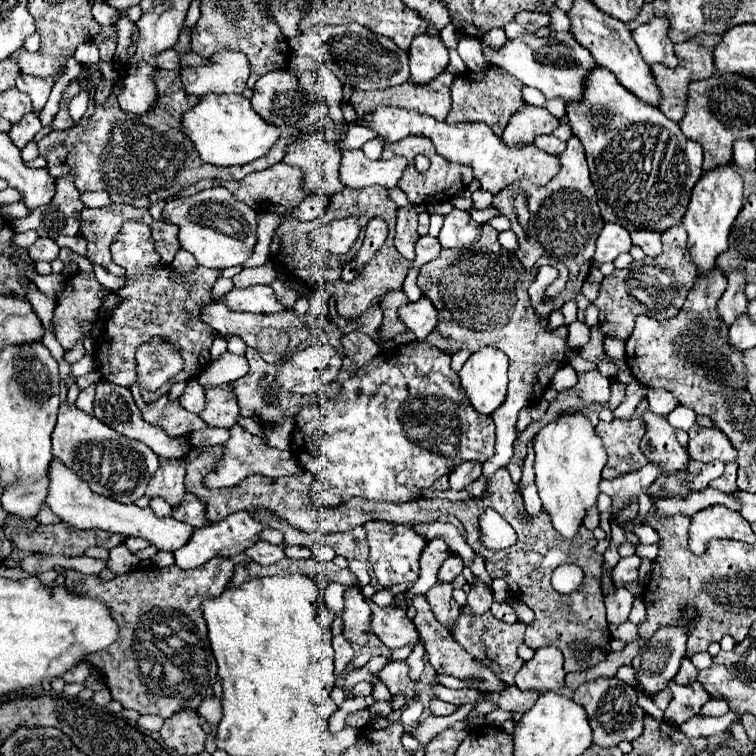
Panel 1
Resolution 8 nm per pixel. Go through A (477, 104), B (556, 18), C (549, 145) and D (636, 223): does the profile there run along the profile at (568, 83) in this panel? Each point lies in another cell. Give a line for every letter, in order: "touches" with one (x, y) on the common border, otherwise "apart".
A: touches (514, 77)
B: touches (560, 31)
C: apart
D: touches (583, 86)

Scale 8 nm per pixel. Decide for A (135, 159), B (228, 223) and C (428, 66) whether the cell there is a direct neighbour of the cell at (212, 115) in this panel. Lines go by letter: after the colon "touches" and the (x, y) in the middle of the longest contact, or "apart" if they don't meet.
A: touches (211, 163)
B: apart
C: apart

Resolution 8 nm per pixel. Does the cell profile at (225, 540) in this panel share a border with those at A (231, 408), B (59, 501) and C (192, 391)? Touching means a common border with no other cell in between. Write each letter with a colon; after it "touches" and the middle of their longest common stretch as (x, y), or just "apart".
A: apart
B: touches (187, 542)
C: apart

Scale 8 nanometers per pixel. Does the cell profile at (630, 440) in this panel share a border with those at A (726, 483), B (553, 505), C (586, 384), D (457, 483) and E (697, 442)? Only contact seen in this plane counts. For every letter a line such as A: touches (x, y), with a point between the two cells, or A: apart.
A: apart
B: touches (604, 449)
C: apart
D: apart
E: apart

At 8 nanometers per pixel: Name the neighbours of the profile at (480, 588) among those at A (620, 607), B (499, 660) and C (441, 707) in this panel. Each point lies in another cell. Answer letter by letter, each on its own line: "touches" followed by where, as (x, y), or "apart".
A: apart
B: touches (476, 614)
C: apart

